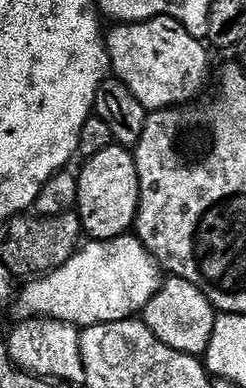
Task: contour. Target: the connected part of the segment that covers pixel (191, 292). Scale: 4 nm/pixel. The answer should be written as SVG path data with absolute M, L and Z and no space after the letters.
M168 276L144 307L141 320L157 339L161 339L161 343L182 353L203 355L209 347L216 316L215 306L200 289L193 287L193 283L180 277Z

